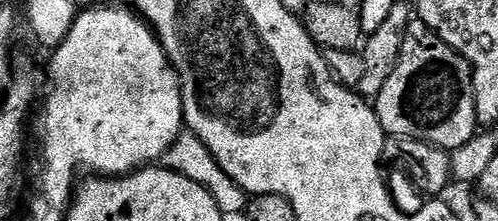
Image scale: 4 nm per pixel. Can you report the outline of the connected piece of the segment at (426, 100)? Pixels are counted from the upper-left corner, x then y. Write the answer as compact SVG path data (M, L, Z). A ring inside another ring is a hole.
M412 20L392 76L372 102L374 113L387 135L415 138L452 152L479 133L474 70L428 24Z

